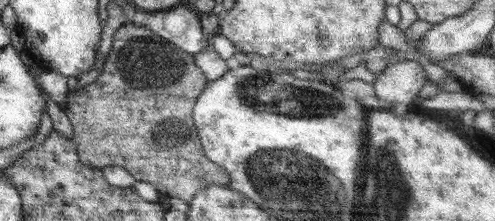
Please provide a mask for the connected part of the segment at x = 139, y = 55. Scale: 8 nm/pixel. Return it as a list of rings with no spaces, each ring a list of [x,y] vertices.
[[[142,24],[138,25],[122,25],[118,27],[115,32],[111,33],[110,41],[111,49],[106,53],[106,63],[104,70],[98,78],[84,86],[73,89],[67,94],[67,104],[65,112],[71,122],[73,130],[73,147],[77,150],[79,159],[85,165],[92,167],[109,167],[121,166],[124,167],[137,181],[148,182],[152,184],[158,192],[167,198],[178,198],[190,204],[195,199],[195,194],[201,188],[207,187],[211,184],[226,185],[231,184],[230,173],[227,169],[217,165],[215,161],[211,161],[203,149],[203,141],[200,140],[199,132],[196,130],[195,123],[195,104],[198,100],[200,93],[208,83],[204,71],[196,65],[196,56],[181,51],[180,48],[175,47],[168,41],[164,40],[161,36],[154,34],[150,29],[144,27]]]

